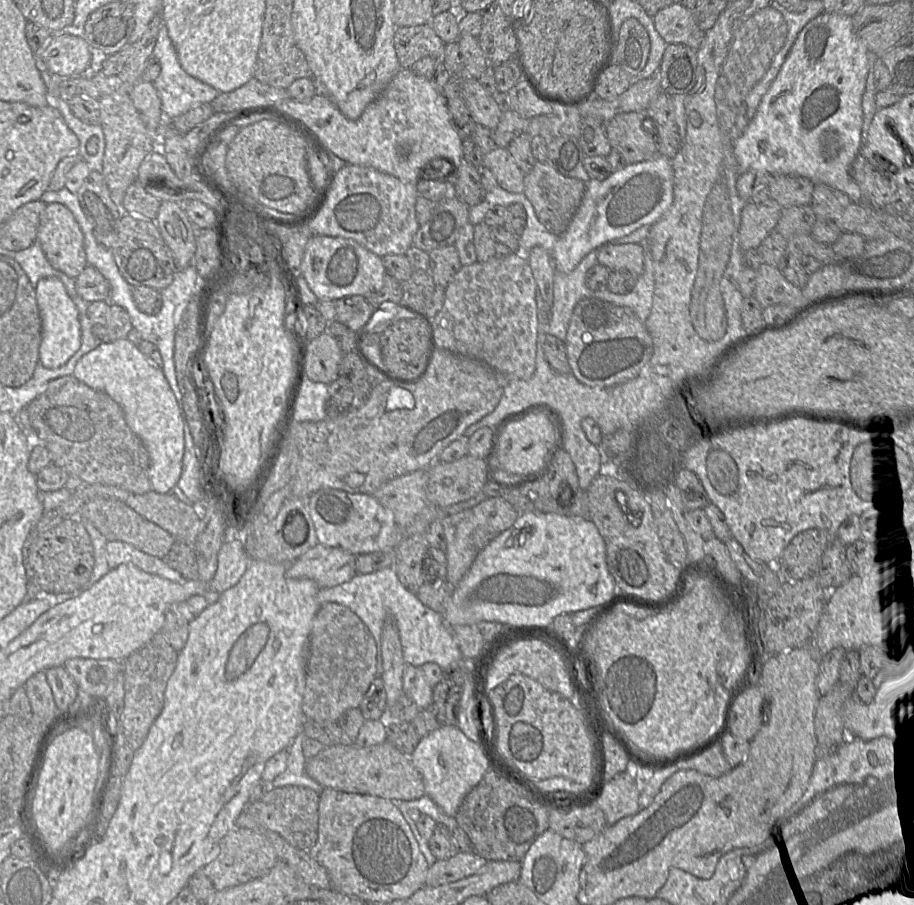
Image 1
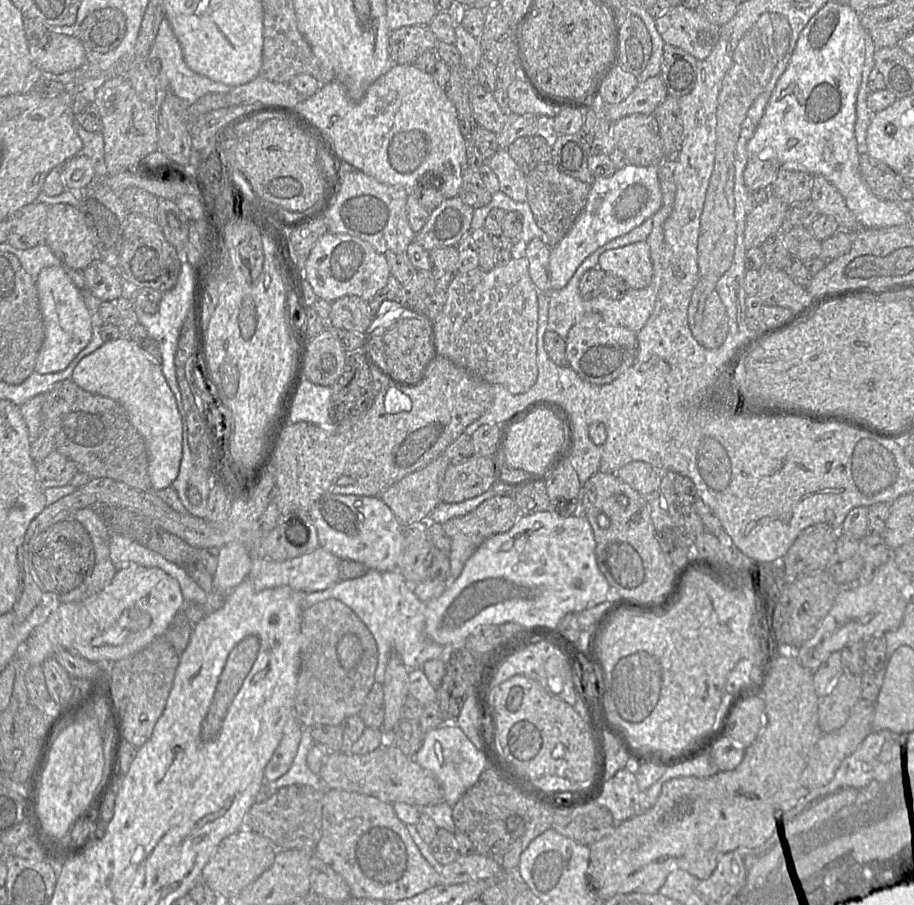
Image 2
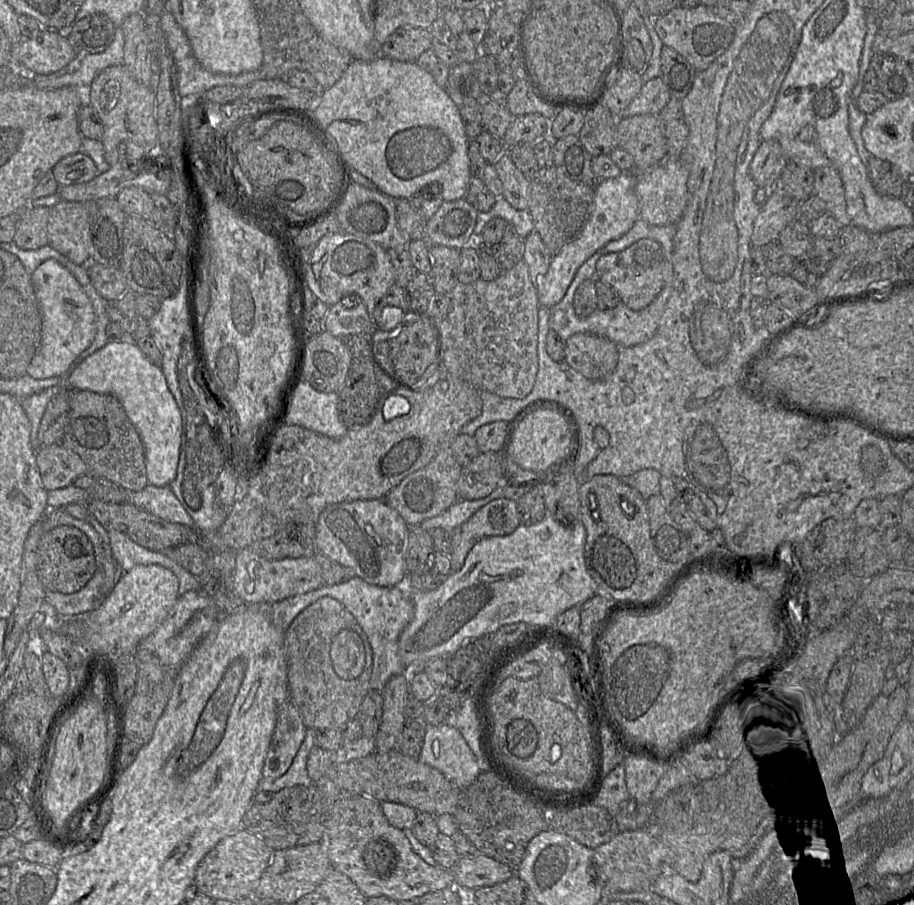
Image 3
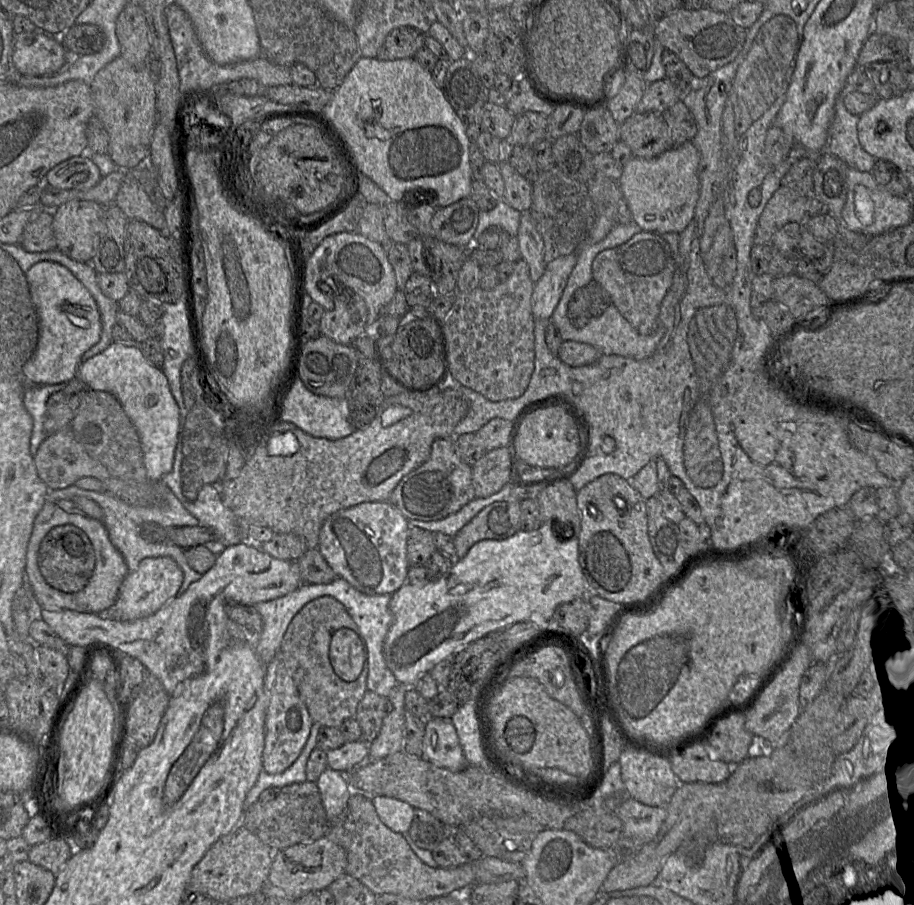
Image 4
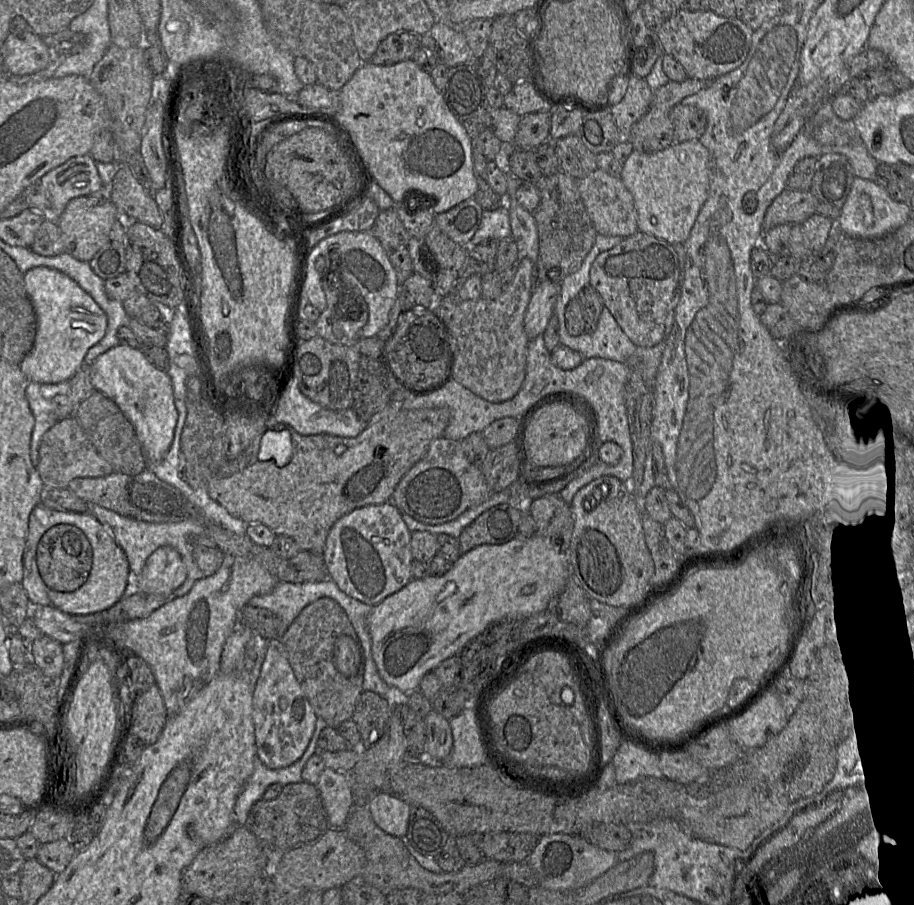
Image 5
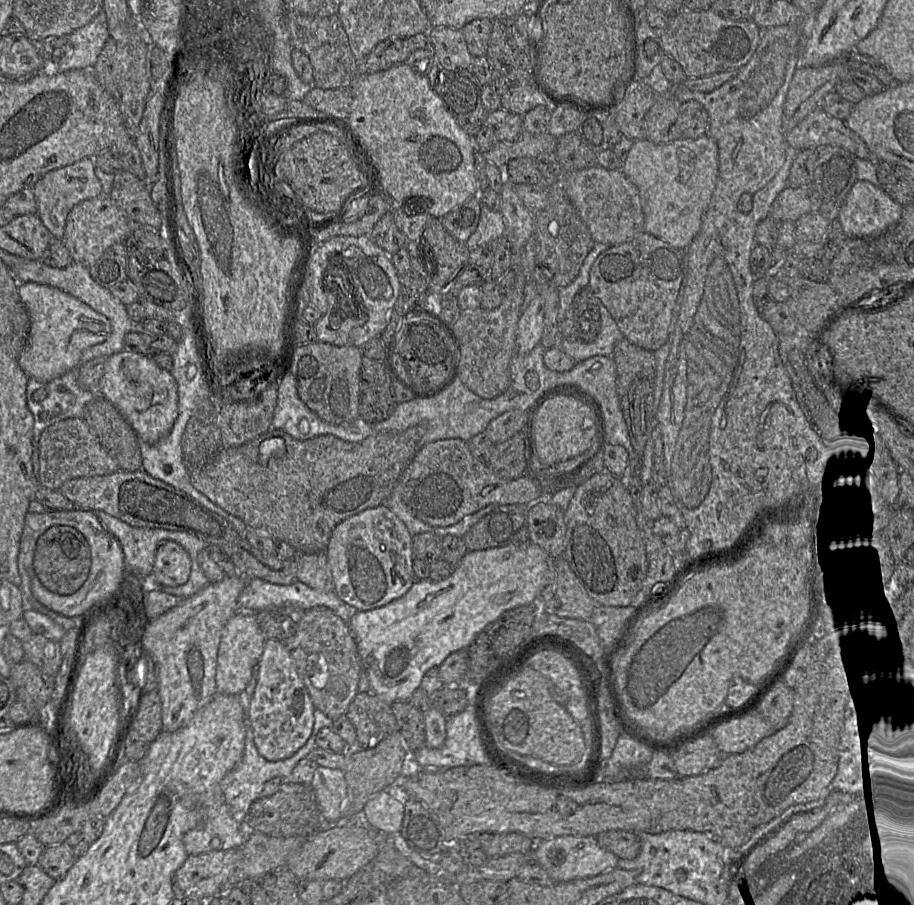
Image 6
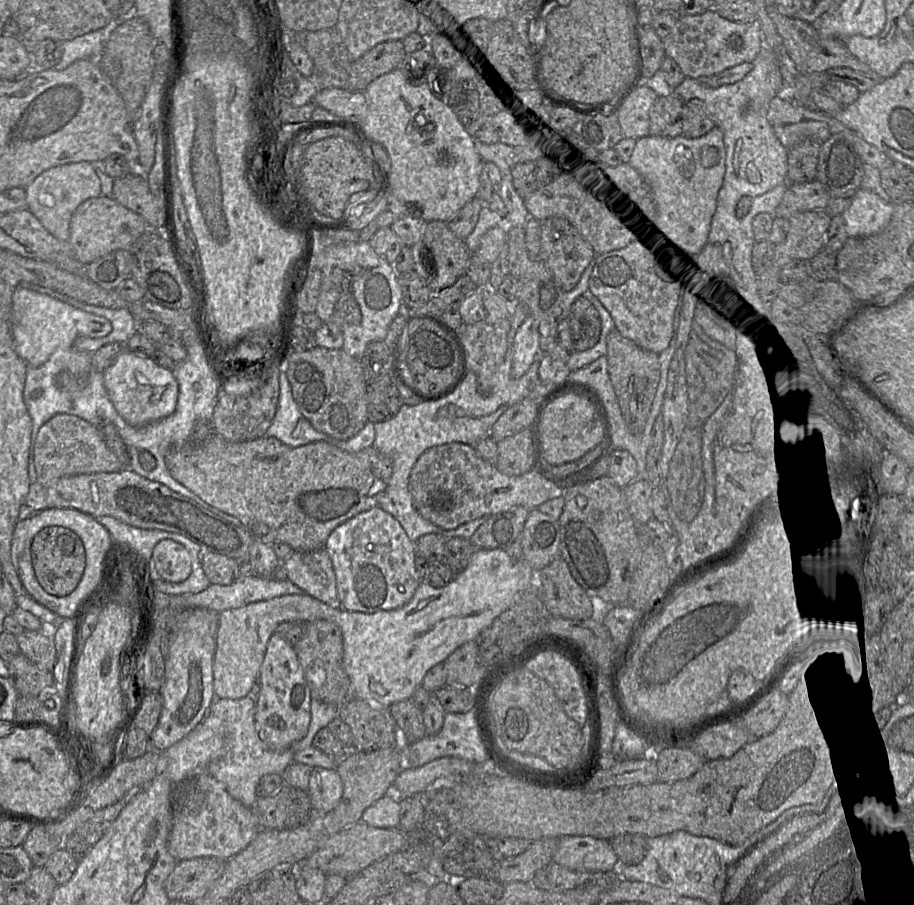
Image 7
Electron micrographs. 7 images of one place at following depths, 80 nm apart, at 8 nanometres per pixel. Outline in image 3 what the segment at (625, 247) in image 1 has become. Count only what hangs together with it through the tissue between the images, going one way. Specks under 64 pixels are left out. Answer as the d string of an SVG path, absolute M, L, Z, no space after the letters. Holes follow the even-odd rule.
M642 238L620 252L604 254L596 263L596 277L610 285L628 308L638 311L648 306L664 287L665 253L659 242Z

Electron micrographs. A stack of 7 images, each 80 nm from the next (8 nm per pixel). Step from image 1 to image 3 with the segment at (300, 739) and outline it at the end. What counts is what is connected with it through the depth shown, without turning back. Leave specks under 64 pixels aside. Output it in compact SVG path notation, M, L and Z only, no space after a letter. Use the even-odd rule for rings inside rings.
M312 728L306 730L305 738L285 774L278 778L262 777L257 786L257 791L268 790L276 793L286 787L313 783L308 775L307 761L309 753L315 745L315 732L316 730Z

